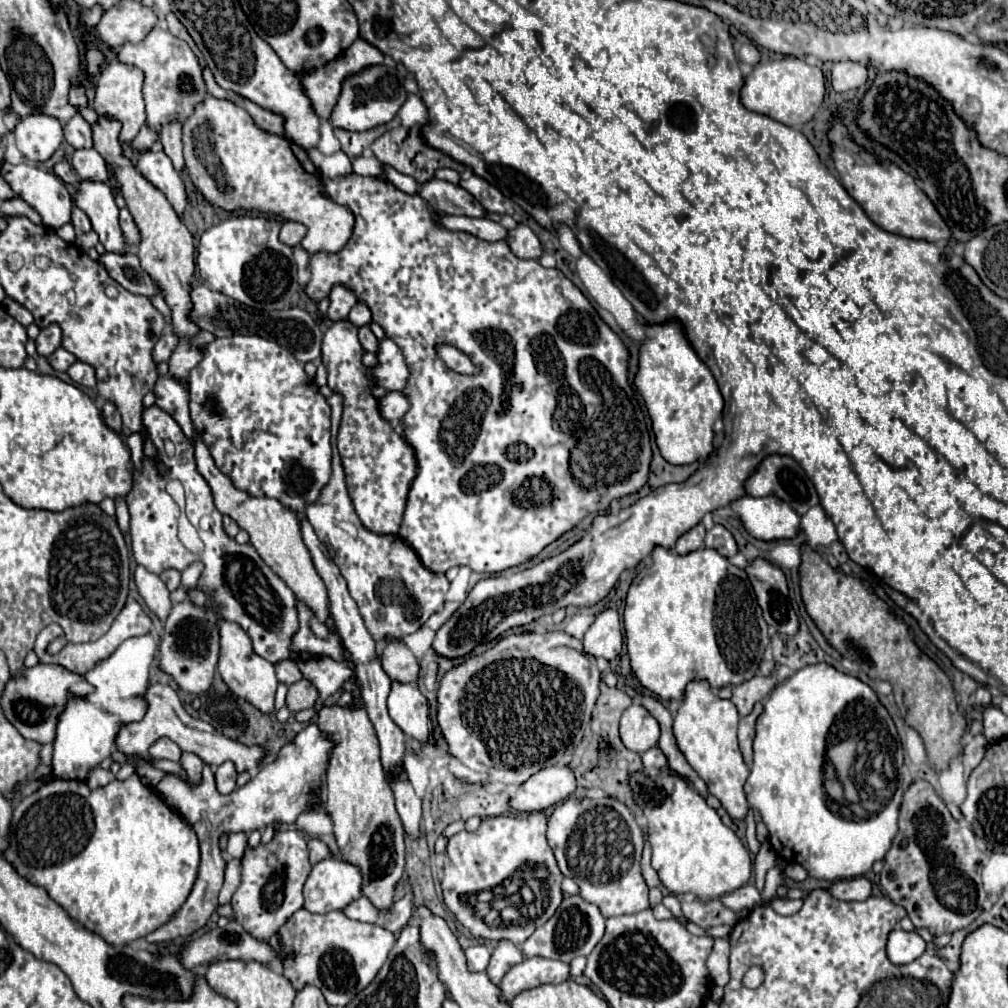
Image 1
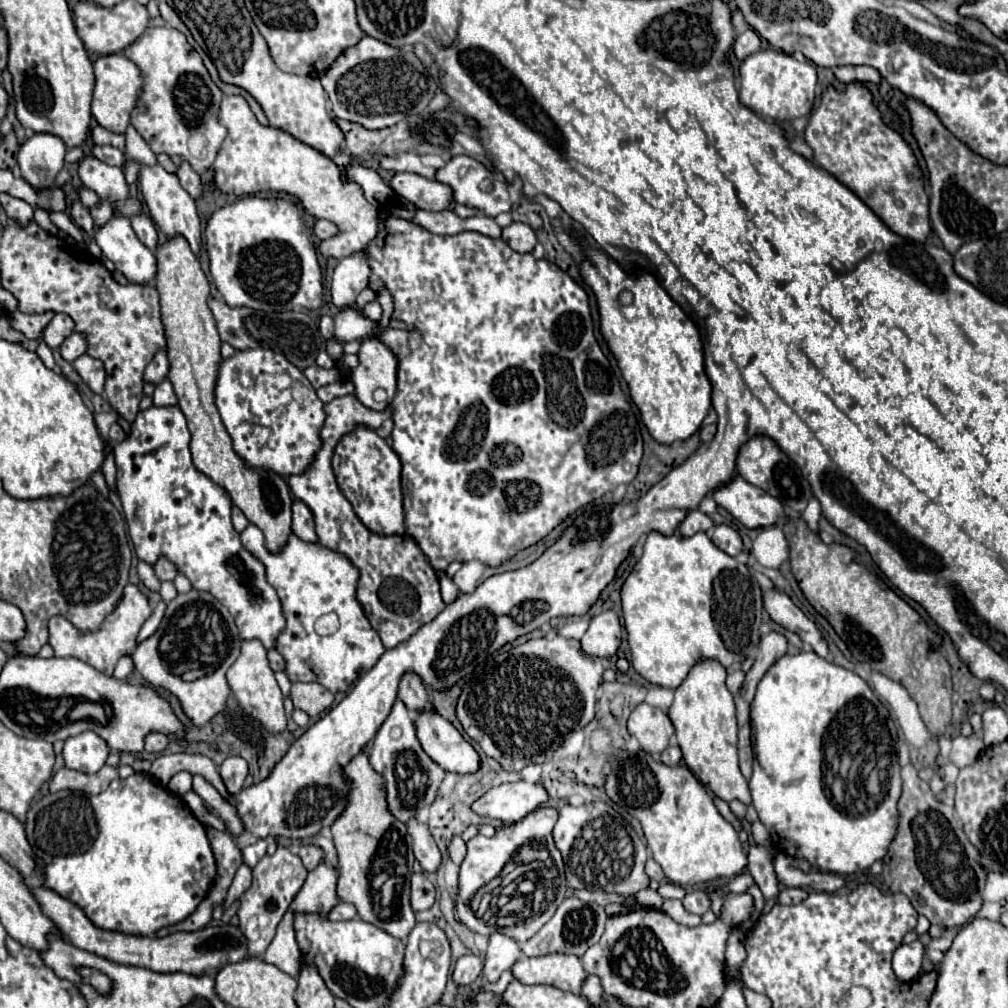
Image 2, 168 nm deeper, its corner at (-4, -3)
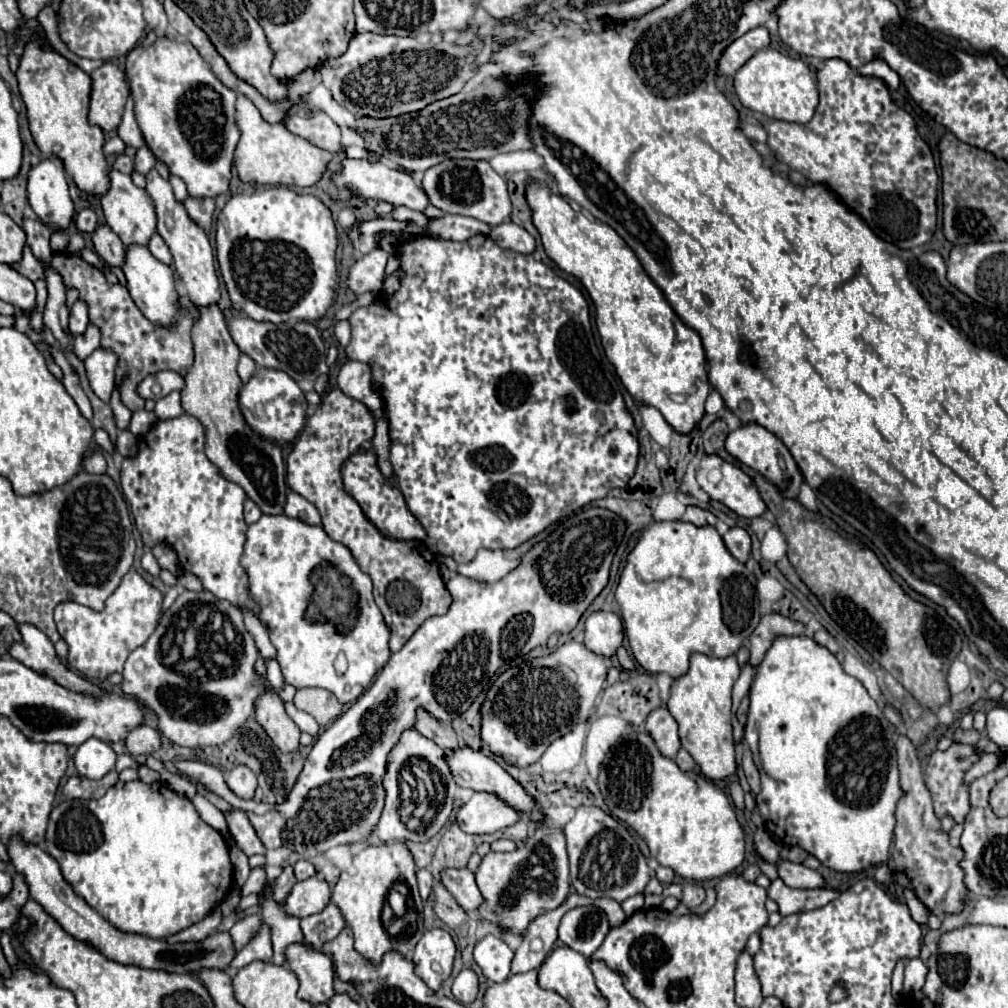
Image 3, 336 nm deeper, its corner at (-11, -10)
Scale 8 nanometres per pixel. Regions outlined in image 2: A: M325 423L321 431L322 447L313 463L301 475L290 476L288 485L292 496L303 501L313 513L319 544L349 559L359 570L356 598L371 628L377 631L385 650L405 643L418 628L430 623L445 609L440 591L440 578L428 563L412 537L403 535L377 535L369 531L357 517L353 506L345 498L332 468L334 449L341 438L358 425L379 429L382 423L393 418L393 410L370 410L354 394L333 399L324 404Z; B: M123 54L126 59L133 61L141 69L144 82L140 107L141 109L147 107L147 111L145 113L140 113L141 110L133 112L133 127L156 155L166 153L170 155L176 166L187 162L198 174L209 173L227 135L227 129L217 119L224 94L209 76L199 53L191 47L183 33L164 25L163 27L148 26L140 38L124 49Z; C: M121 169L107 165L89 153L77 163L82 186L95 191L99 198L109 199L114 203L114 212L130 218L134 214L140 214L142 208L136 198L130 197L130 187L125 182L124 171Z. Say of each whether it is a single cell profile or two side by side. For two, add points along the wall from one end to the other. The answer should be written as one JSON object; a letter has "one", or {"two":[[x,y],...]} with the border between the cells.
{"A":"one","B":"one","C":"one"}

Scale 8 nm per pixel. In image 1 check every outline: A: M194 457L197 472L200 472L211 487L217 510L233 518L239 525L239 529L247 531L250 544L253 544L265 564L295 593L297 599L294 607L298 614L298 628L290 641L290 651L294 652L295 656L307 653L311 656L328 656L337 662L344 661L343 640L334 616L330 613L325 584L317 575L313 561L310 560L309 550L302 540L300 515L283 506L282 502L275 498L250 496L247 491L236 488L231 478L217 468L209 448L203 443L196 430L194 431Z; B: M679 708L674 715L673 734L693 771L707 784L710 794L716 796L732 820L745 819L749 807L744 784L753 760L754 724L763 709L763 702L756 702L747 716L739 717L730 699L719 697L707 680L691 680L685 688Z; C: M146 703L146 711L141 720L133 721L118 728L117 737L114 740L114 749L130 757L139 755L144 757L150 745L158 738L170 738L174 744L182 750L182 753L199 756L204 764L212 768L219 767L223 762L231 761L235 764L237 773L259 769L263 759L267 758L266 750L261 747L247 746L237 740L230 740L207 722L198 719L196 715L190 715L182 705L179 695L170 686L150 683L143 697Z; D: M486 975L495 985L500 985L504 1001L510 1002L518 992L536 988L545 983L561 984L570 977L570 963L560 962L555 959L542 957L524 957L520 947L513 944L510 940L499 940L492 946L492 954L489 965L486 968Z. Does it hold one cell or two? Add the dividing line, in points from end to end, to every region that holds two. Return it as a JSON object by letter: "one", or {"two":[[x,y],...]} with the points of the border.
{"A":{"two":[[297,598],[312,609],[311,628],[317,635],[328,634],[325,618],[330,613]]},"B":{"two":[[740,717],[736,731],[738,748],[742,759],[749,765]]},"C":"one","D":{"two":[[524,958],[516,963],[500,979],[500,984]]}}

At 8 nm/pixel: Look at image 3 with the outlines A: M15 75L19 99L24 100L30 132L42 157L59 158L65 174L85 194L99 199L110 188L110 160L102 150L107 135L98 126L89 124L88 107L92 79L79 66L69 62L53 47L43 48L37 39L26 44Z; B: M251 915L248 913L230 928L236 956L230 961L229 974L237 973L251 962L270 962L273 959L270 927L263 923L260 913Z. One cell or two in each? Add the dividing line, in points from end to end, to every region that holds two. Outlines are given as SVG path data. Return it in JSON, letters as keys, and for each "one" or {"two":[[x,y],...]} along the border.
{"A":"one","B":{"two":[[263,923],[250,939],[236,953]]}}

